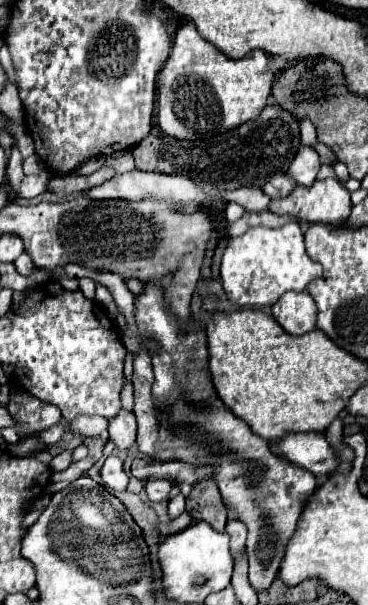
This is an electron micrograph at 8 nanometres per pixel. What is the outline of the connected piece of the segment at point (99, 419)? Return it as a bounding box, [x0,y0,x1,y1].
[74,416,108,436]

